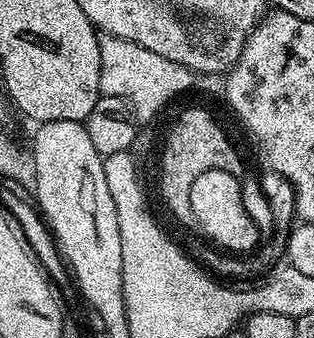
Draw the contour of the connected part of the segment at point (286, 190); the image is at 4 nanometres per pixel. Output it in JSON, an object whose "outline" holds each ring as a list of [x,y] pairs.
{"outline":[[[266,169],[265,173],[261,176],[261,192],[271,218],[271,224],[273,226],[273,234],[271,239],[266,240],[256,249],[256,252],[245,254],[242,256],[236,256],[227,252],[222,252],[220,249],[208,246],[204,246],[196,242],[197,238],[193,234],[187,234],[183,238],[182,245],[184,247],[191,246],[189,249],[190,257],[199,263],[206,271],[213,273],[221,278],[249,278],[251,276],[257,276],[259,274],[266,275],[271,269],[274,269],[280,262],[286,257],[288,236],[293,229],[293,225],[296,219],[296,198],[295,188],[287,178],[281,176],[275,170]]]}

